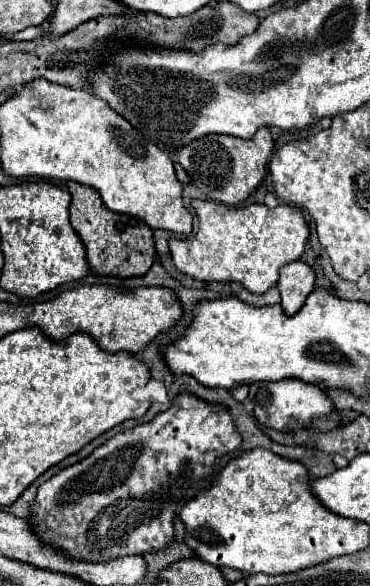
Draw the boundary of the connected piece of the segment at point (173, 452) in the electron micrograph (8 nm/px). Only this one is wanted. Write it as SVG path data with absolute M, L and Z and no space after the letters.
M180 393L172 399L172 405L168 411L156 415L152 421L148 423L142 423L142 425L136 425L128 431L122 431L118 435L114 435L112 439L108 439L102 447L94 449L94 453L90 457L86 457L84 461L76 463L76 465L70 465L66 469L62 469L58 475L54 475L52 479L48 479L46 483L42 483L38 487L38 493L36 493L36 499L32 501L30 505L30 527L32 531L46 543L46 545L54 545L56 549L60 549L70 561L92 561L92 563L100 563L100 561L112 561L116 557L126 557L126 555L146 555L150 551L160 551L168 545L172 545L172 541L176 539L176 533L174 533L174 517L178 515L180 507L184 507L192 497L196 497L196 493L200 491L200 483L210 479L214 475L214 465L220 457L224 457L226 453L234 453L238 451L238 447L242 445L242 437L236 429L236 423L234 423L234 415L230 413L228 407L220 405L220 403L208 403L200 397L196 397L194 393Z

